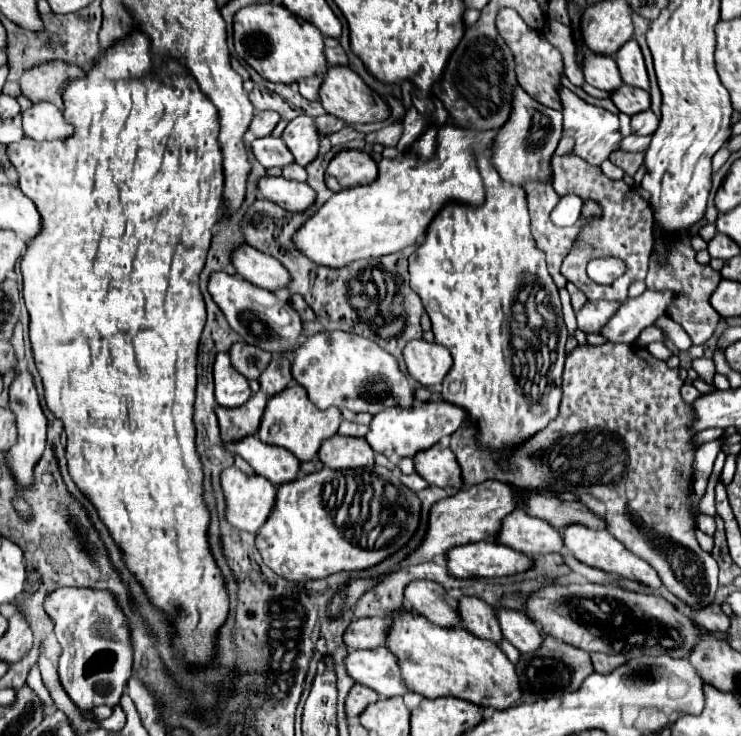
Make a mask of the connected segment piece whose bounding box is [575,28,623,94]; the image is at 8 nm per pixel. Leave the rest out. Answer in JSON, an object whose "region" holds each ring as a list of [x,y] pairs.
{"region":[[[575,28],[575,40],[577,44],[581,46],[583,54],[585,54],[585,66],[583,66],[583,74],[585,74],[585,80],[599,88],[599,90],[605,90],[605,92],[613,92],[617,90],[623,80],[619,76],[619,70],[617,70],[617,64],[613,58],[609,56],[597,56],[597,54],[591,54],[591,50],[587,50],[587,46],[583,44],[581,40],[581,30]]]}

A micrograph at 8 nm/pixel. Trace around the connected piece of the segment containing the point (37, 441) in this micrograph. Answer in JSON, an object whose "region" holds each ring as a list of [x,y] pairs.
{"region":[[[21,370],[17,376],[15,376],[15,382],[11,384],[9,388],[9,410],[15,414],[17,418],[17,430],[19,430],[19,438],[17,438],[17,444],[5,452],[5,458],[7,458],[7,466],[11,470],[11,476],[17,478],[17,486],[19,488],[31,488],[33,486],[33,468],[35,464],[39,462],[43,450],[45,450],[45,440],[47,440],[47,418],[41,410],[41,404],[39,404],[39,396],[37,396],[37,390],[35,390],[35,384],[33,384],[33,378],[27,370]]]}

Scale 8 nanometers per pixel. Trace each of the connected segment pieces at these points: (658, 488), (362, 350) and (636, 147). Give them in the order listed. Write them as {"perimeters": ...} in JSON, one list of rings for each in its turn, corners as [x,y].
{"perimeters":[[[[623,342],[577,346],[567,354],[559,416],[529,442],[515,448],[515,454],[501,460],[499,454],[481,450],[475,444],[475,426],[469,422],[451,436],[451,448],[461,466],[463,486],[499,480],[517,488],[573,492],[589,510],[607,520],[607,530],[623,542],[627,550],[655,568],[667,590],[691,610],[689,618],[695,622],[693,614],[701,610],[701,606],[711,606],[715,602],[719,568],[713,556],[701,550],[695,538],[689,484],[697,446],[693,444],[695,432],[687,430],[687,422],[691,422],[691,404],[681,398],[681,386],[683,380],[679,378],[679,368],[667,368],[663,360],[657,360],[645,348]]],[[[319,332],[303,342],[295,352],[291,366],[293,378],[307,390],[309,400],[325,410],[329,406],[349,408],[351,412],[377,414],[391,406],[411,408],[415,404],[415,388],[399,370],[397,360],[379,348],[373,340],[367,340],[349,332]]],[[[631,134],[627,138],[623,138],[623,144],[621,144],[621,150],[625,152],[645,152],[647,146],[649,146],[649,136],[637,136],[637,134]]]]}

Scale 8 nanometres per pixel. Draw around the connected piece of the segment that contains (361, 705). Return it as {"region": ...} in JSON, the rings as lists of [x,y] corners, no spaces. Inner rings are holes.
{"region":[[[355,684],[345,700],[345,710],[347,716],[359,716],[369,704],[373,704],[375,700],[379,700],[379,694],[375,694],[375,690],[363,686],[363,684]]]}

